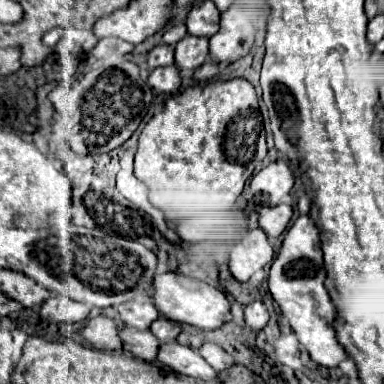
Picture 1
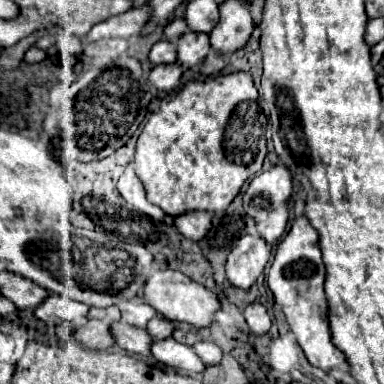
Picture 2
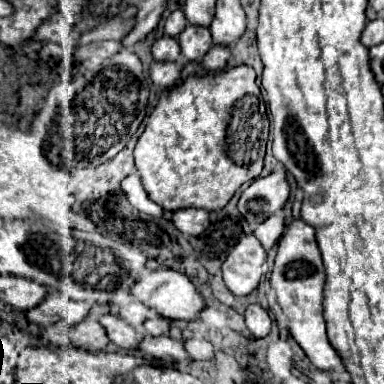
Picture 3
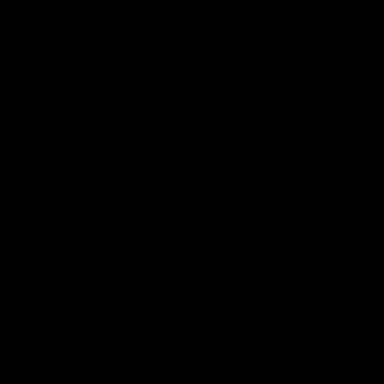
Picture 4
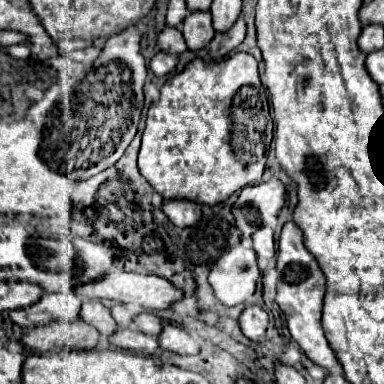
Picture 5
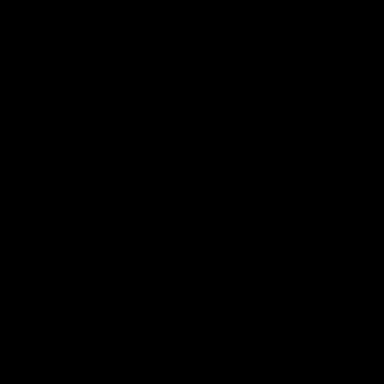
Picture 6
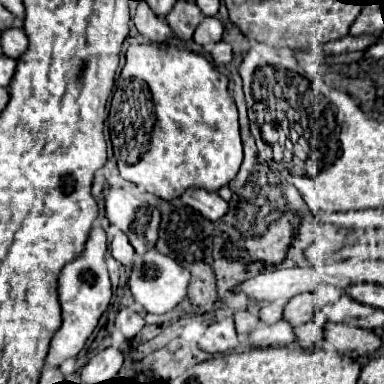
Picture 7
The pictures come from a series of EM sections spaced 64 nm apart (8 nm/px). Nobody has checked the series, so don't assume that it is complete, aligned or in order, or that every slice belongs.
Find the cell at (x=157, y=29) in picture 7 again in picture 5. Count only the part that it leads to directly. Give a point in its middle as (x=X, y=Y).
(x=225, y=44)

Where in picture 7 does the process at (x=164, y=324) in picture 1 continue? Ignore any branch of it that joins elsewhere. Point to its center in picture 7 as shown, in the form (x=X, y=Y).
(x=244, y=322)

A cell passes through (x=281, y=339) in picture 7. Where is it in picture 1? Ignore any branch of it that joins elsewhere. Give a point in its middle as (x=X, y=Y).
(x=185, y=360)

